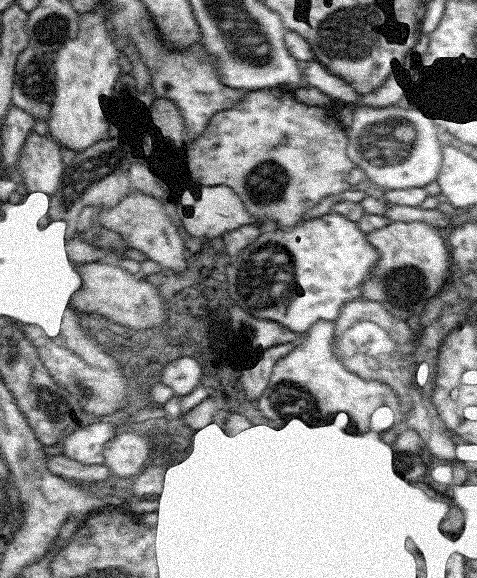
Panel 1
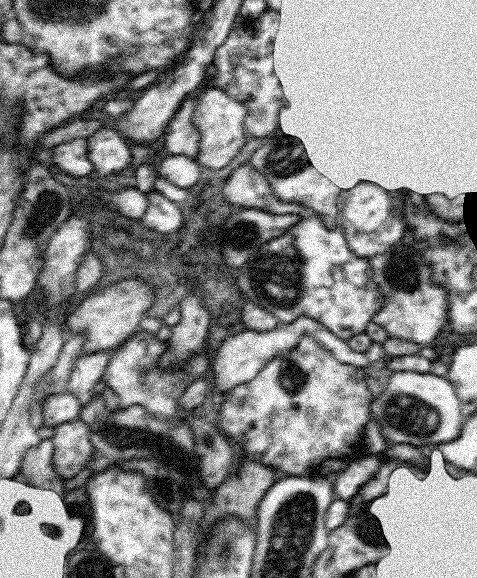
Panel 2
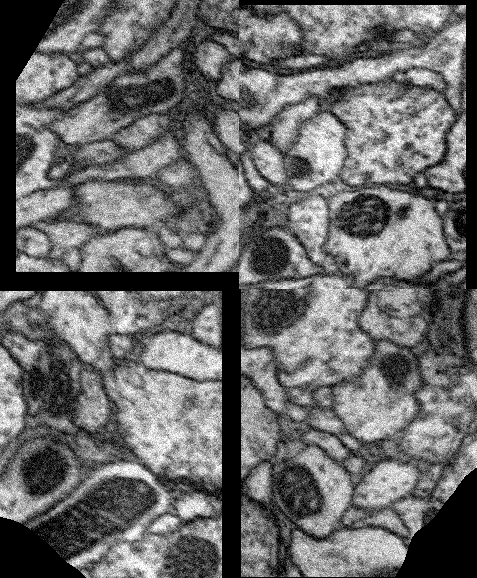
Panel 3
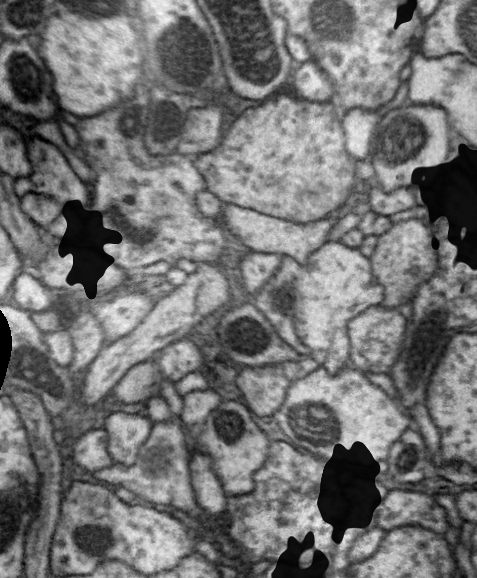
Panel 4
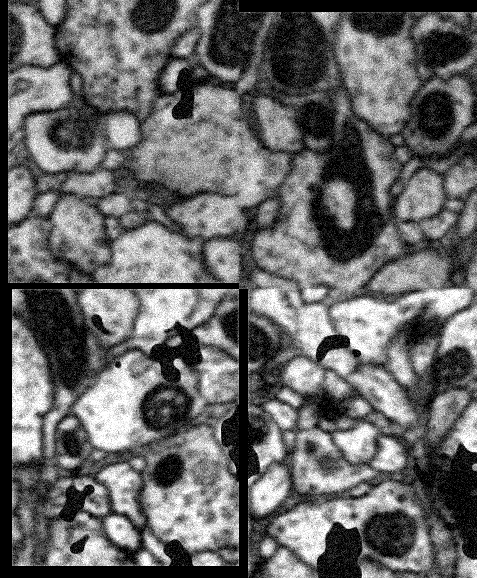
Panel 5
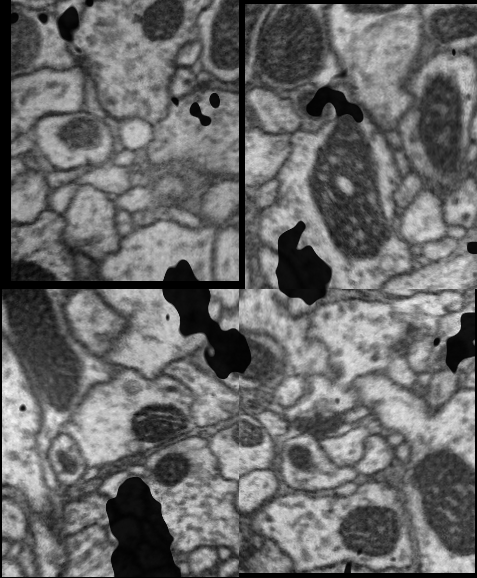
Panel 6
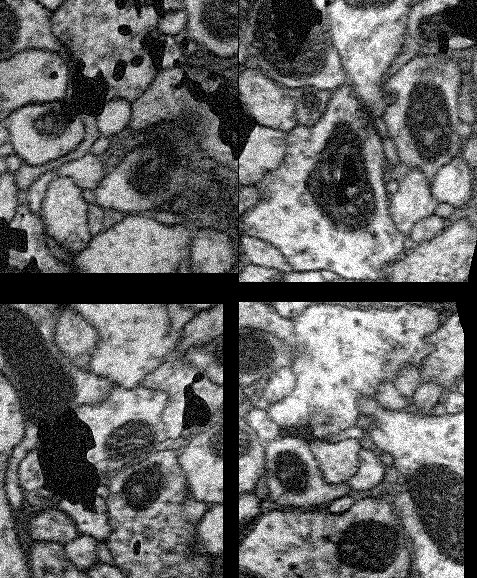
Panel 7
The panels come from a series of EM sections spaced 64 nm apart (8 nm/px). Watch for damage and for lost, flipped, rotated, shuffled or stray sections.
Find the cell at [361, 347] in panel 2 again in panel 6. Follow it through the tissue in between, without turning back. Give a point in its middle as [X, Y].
[141, 219]

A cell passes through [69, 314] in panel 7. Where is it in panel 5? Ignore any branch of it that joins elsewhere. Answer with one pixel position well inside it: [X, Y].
[101, 302]

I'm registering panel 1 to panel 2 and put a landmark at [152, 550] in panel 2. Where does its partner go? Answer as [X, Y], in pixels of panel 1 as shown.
[103, 44]

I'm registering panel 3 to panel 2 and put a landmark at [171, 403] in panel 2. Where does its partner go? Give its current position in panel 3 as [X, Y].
[84, 329]

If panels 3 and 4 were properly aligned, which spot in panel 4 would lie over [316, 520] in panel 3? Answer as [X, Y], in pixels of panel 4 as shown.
[424, 120]

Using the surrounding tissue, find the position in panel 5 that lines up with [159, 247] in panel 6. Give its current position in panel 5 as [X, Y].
[146, 250]

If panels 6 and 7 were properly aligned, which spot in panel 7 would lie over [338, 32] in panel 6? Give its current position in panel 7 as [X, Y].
[340, 32]

